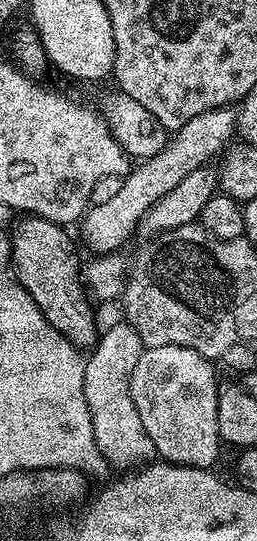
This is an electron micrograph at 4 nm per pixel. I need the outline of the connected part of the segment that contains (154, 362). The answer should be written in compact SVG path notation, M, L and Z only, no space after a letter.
M183 345L143 349L130 374L129 394L159 459L175 466L213 467L222 448L218 418L220 384L213 366L211 359Z

